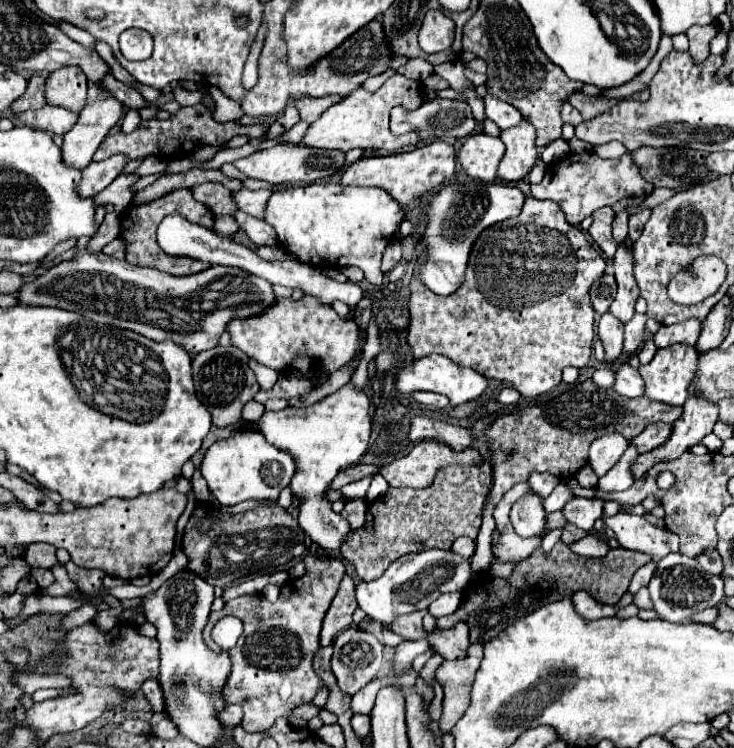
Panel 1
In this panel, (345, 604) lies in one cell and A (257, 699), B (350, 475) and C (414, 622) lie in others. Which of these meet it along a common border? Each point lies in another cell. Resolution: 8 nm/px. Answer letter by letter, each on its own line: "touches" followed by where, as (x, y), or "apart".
A: touches (328, 609)
B: apart
C: apart

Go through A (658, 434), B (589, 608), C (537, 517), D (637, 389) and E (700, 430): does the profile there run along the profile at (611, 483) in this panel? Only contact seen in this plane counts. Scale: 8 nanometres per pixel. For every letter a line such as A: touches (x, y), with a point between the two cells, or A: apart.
A: touches (635, 448)
B: apart
C: apart
D: apart
E: touches (629, 468)

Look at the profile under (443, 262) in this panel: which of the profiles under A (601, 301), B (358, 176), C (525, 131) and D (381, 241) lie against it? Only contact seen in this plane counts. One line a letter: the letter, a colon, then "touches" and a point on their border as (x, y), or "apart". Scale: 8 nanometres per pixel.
A: apart
B: touches (441, 185)
C: touches (504, 182)
D: apart

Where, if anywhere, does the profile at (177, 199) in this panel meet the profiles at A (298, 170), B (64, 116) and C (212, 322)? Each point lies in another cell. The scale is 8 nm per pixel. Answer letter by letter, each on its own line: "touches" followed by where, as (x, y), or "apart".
A: apart
B: apart
C: touches (165, 271)

